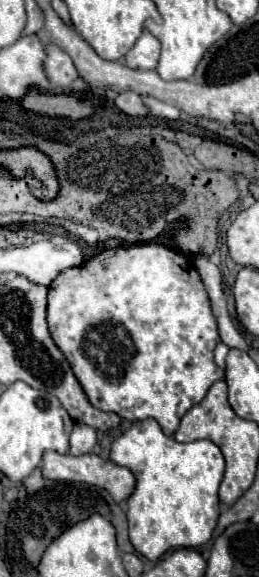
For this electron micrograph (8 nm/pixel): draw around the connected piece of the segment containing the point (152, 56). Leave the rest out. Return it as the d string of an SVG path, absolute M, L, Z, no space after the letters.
M145 31L125 55L125 63L131 69L155 69L159 61L159 51L161 43L149 31Z

